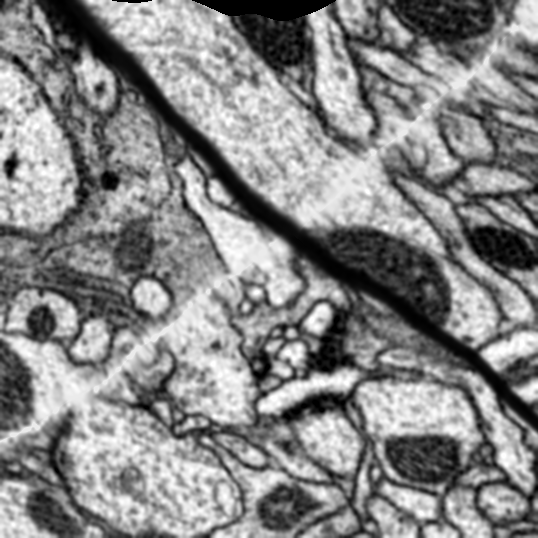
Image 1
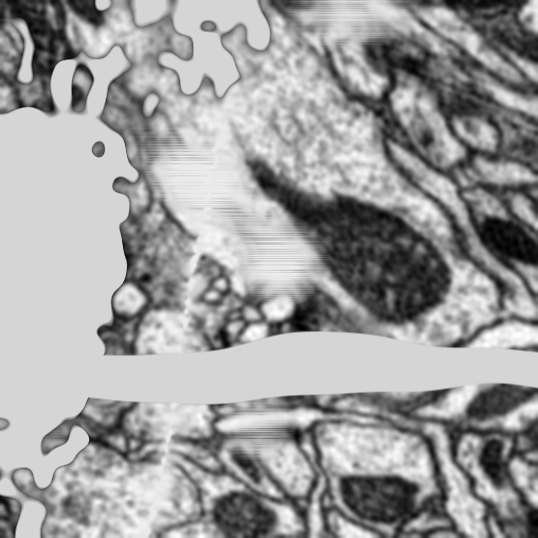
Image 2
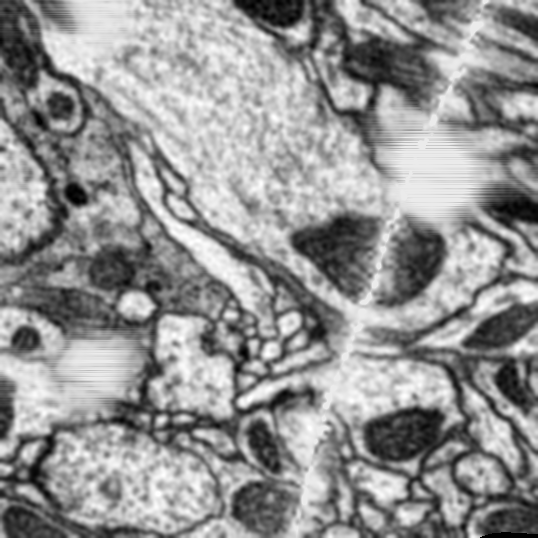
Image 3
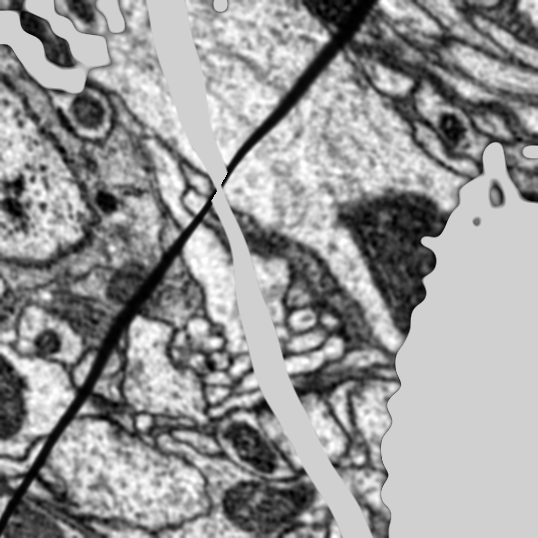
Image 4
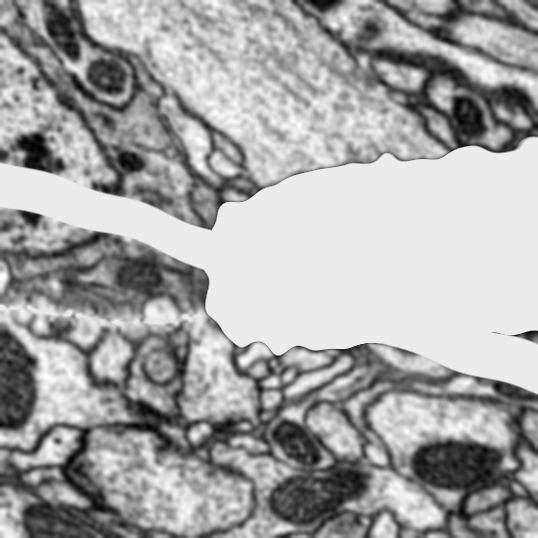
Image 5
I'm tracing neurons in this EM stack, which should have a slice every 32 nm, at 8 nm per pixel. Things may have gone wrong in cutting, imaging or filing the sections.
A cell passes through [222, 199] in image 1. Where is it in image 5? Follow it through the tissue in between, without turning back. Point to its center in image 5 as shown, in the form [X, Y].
[225, 169]

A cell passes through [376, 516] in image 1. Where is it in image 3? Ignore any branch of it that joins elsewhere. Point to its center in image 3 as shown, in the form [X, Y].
[378, 520]

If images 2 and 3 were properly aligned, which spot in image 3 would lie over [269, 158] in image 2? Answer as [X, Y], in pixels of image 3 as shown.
[255, 188]

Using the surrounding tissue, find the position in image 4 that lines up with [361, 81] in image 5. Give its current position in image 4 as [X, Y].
[356, 84]

